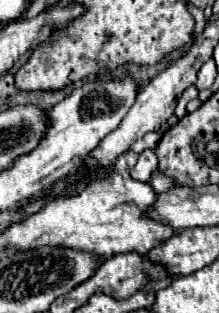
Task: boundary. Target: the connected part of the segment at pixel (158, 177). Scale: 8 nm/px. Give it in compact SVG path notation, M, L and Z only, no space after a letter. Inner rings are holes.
M156 172L154 176L152 176L152 180L150 180L150 186L160 194L160 192L166 192L172 184L176 184L176 182L172 182L172 178L168 178L166 174L160 174L160 172Z

